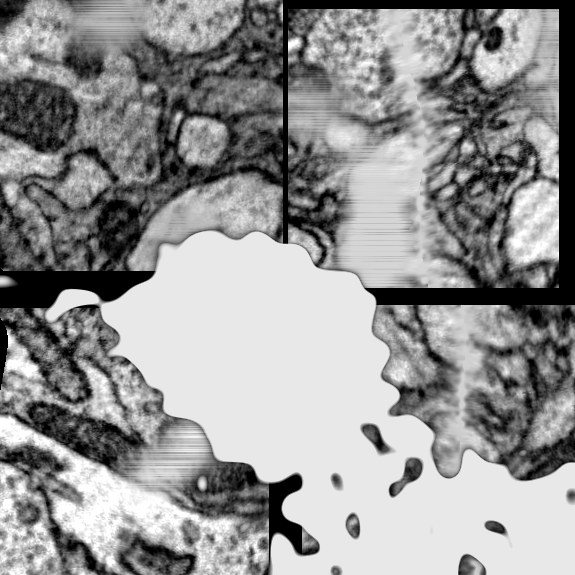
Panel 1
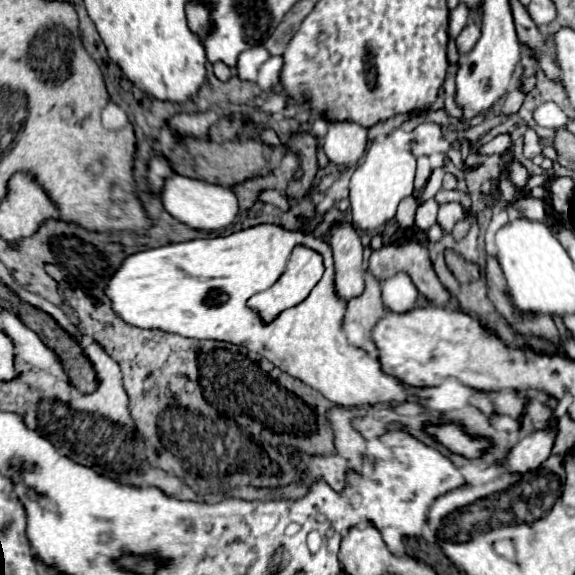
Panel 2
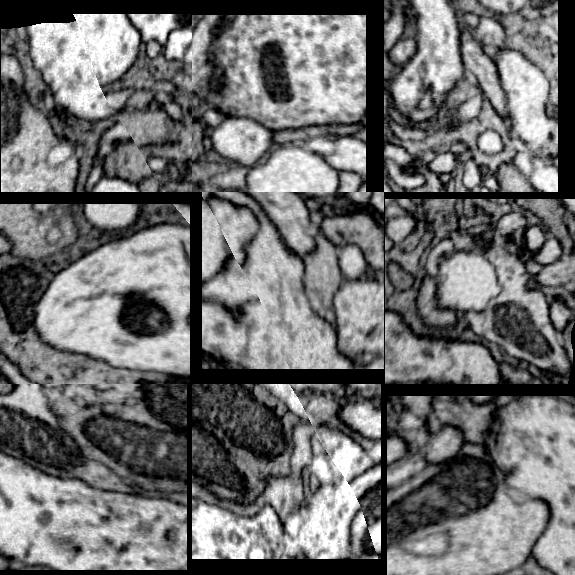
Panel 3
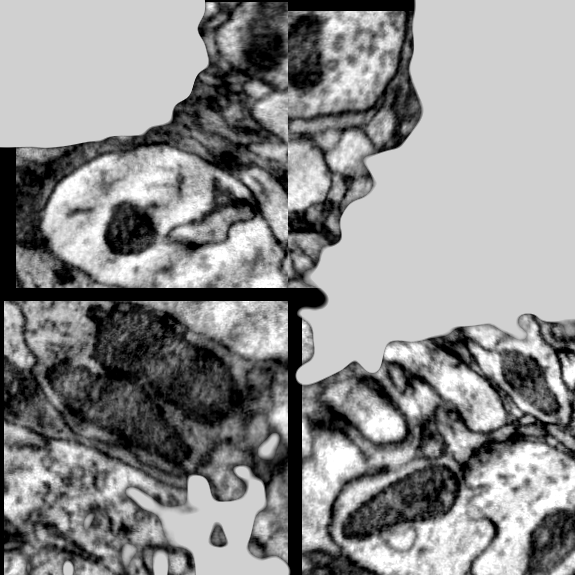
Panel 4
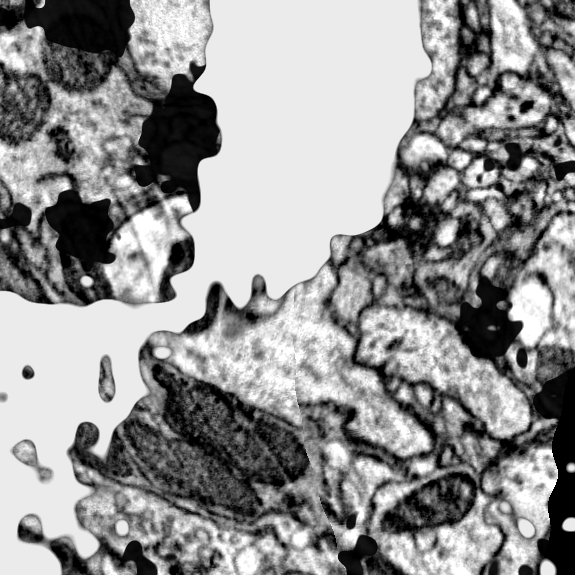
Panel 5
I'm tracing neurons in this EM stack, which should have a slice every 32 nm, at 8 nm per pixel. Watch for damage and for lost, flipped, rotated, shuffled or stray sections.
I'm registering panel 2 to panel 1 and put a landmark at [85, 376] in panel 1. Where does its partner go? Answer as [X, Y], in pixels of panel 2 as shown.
[92, 366]

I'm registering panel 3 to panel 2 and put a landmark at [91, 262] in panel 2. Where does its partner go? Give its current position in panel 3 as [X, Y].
[25, 286]

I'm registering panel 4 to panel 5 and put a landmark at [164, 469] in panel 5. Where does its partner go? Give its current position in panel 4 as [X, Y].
[93, 417]

